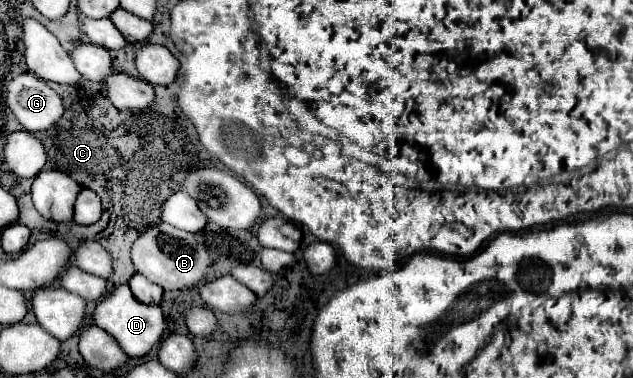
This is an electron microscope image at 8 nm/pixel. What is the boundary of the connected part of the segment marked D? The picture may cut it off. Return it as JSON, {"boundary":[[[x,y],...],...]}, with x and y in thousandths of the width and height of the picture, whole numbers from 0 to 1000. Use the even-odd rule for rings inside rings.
{"boundary":[[[190,754],[180,775],[174,775],[164,796],[155,802],[152,828],[148,828],[148,854],[158,870],[171,876],[205,944],[234,939],[240,929],[240,918],[256,902],[256,886],[259,886],[256,817],[250,807],[218,802],[218,791],[209,780],[202,754]]]}

